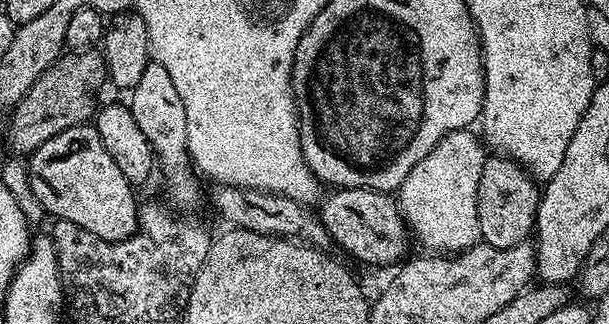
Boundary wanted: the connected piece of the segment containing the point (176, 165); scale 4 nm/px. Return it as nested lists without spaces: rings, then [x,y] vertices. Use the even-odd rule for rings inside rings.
[[[149,63],[142,74],[142,79],[138,80],[138,85],[130,91],[130,97],[134,119],[138,119],[138,127],[142,127],[142,135],[146,135],[150,143],[155,160],[158,162],[158,173],[164,176],[164,189],[169,197],[167,200],[177,210],[188,211],[200,197],[200,185],[196,182],[197,170],[188,155],[186,107],[182,107],[182,98],[174,88],[174,82],[170,80],[170,71],[166,71],[166,67],[161,65]]]

